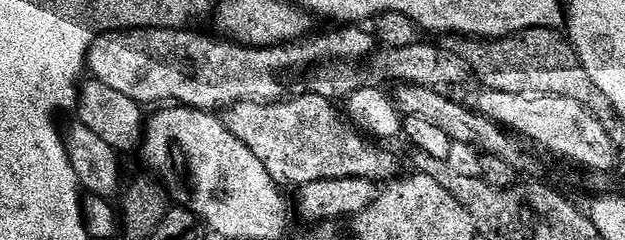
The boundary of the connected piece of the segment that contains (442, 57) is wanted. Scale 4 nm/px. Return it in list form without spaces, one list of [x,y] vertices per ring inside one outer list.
[[[416,40],[409,48],[384,49],[383,54],[376,53],[374,55],[374,58],[376,57],[375,63],[368,70],[363,67],[363,64],[352,64],[347,60],[332,60],[320,65],[314,71],[314,73],[316,72],[315,86],[313,86],[314,93],[320,94],[323,98],[345,100],[353,92],[364,90],[367,86],[383,84],[386,78],[392,78],[395,84],[429,86],[432,88],[459,86],[466,78],[469,78],[466,64],[456,54],[452,54],[450,49],[438,50],[437,47],[430,46],[429,43],[423,41]]]

